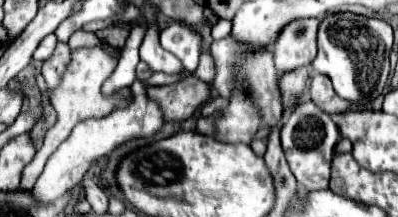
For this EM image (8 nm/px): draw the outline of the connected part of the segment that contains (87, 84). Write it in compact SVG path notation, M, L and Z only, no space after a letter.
M101 47L94 48L77 48L71 50L71 64L67 68L67 72L63 74L61 86L51 94L51 104L57 112L57 122L49 128L47 136L45 136L45 144L37 150L35 158L31 160L31 164L27 164L27 168L23 170L23 178L21 178L21 188L33 188L37 178L41 176L47 158L59 148L59 144L63 140L67 140L67 136L71 134L71 130L75 128L75 124L93 118L93 116L105 116L107 112L111 112L111 104L115 104L115 100L107 100L101 94L101 84L107 76L111 76L113 68L115 68L117 60L111 58Z

